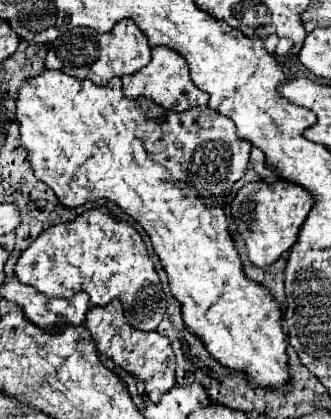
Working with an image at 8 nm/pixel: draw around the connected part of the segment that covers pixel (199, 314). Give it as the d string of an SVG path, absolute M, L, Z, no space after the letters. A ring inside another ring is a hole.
M52 69L22 81L16 97L16 123L36 179L52 187L66 207L78 207L102 197L120 205L148 233L152 249L168 273L170 291L182 303L184 325L200 335L210 355L230 369L244 371L252 383L286 389L288 355L280 325L280 305L262 285L242 275L242 261L228 235L228 219L224 215L224 199L244 175L252 143L238 139L234 121L214 109L210 111L206 105L176 113L146 97L128 99L122 93L120 79L116 83L114 91L108 85L96 85L90 79L76 79ZM198 151L200 163L194 159Z

